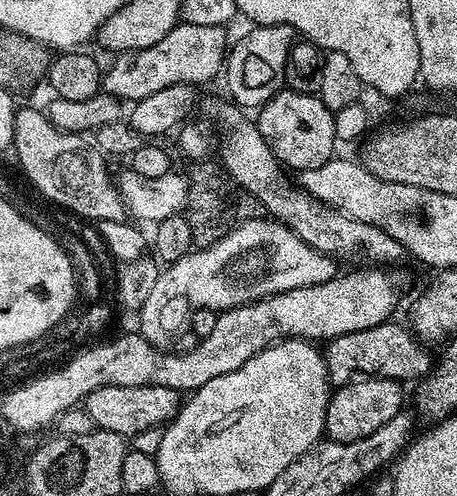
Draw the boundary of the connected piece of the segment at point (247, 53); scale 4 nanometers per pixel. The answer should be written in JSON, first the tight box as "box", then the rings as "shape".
{"box":[225,25,296,108],"shape":[[[252,25],[251,31],[240,40],[239,43],[230,47],[225,63],[225,79],[227,78],[227,90],[231,93],[230,101],[240,108],[255,106],[262,108],[274,94],[278,94],[285,86],[285,60],[289,60],[289,48],[296,41],[296,31],[290,26],[257,26]]]}

